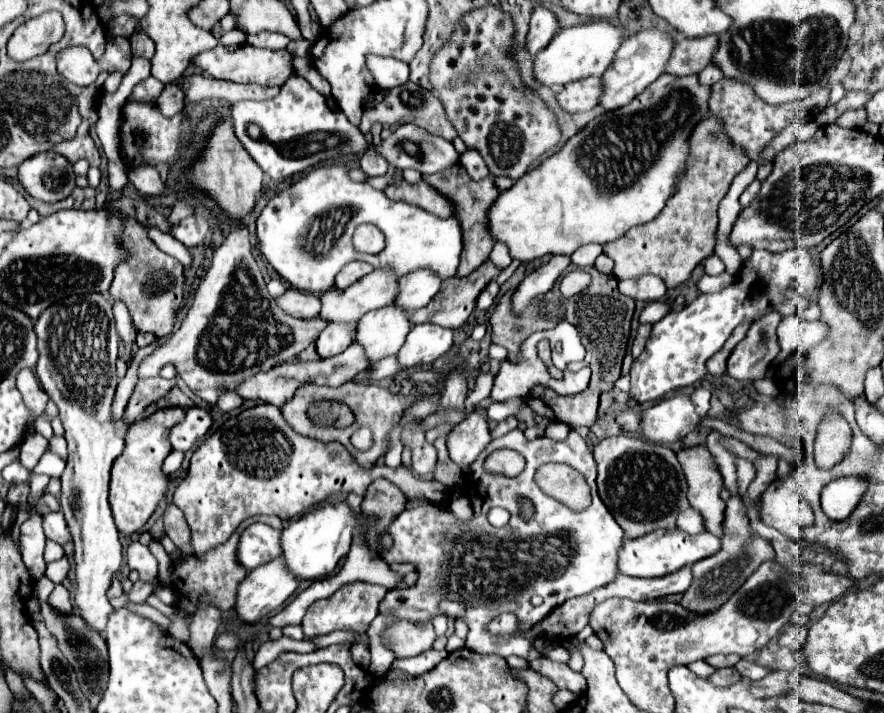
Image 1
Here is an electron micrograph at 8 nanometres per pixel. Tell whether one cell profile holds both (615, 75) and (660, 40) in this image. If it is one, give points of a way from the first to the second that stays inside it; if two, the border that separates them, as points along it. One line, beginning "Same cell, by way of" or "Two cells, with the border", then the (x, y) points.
Same cell, by way of (624, 78)

